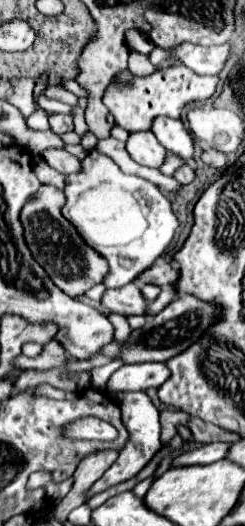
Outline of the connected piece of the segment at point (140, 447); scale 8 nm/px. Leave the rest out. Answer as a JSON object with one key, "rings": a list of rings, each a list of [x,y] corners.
{"rings":[[[144,390],[140,392],[122,392],[120,398],[120,408],[122,408],[122,416],[124,416],[124,426],[128,428],[130,432],[130,440],[126,444],[126,448],[120,452],[118,460],[104,472],[104,476],[100,480],[96,480],[90,490],[86,492],[86,500],[108,490],[110,486],[116,486],[120,482],[126,482],[130,480],[132,476],[136,476],[152,458],[154,454],[162,448],[162,442],[160,442],[160,422],[158,422],[158,408],[152,404],[152,400],[148,398],[148,394]]]}

